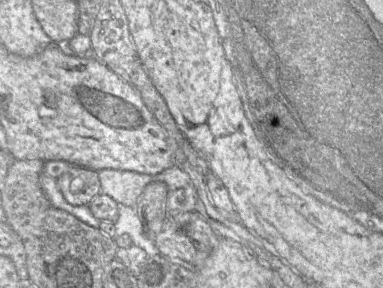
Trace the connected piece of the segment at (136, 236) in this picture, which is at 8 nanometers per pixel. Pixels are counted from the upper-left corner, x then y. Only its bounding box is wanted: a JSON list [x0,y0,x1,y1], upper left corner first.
[114,204,158,256]

